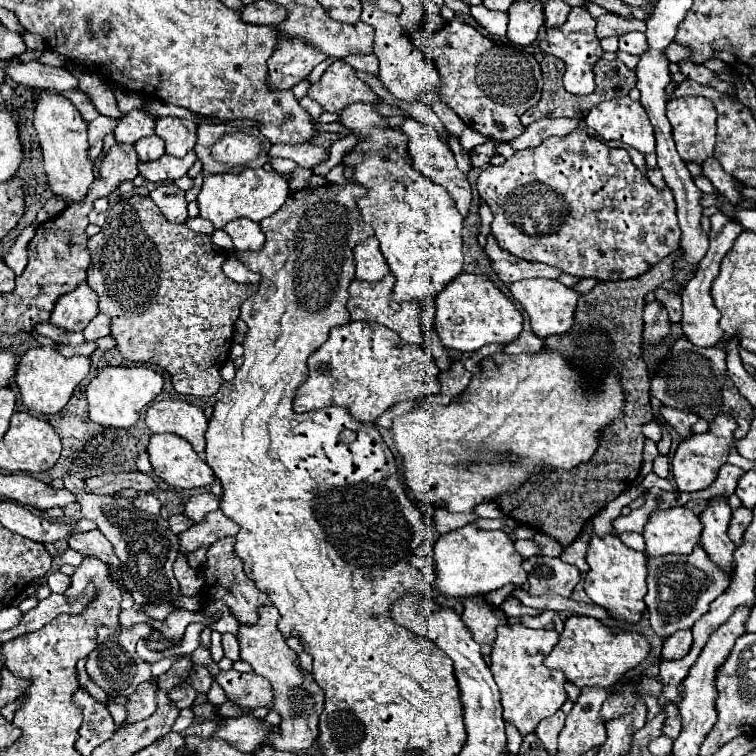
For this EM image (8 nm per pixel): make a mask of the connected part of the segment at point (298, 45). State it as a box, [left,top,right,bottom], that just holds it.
[269,38,327,90]

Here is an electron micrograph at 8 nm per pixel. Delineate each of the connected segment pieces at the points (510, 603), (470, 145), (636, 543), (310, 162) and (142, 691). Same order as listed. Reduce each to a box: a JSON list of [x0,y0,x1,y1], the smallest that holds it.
[[501,598,539,616],[459,128,487,152],[620,532,645,552],[269,142,329,170],[127,682,157,724]]

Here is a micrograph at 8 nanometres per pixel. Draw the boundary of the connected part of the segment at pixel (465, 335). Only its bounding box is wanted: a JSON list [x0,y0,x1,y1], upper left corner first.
[434,274,523,352]

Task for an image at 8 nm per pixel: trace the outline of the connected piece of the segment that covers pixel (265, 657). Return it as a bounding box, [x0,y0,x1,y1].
[239,606,323,754]

